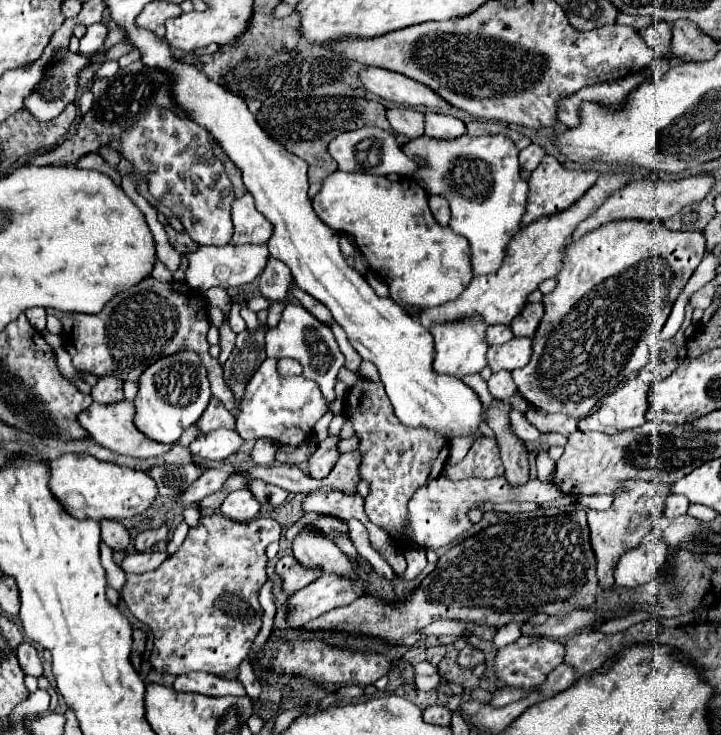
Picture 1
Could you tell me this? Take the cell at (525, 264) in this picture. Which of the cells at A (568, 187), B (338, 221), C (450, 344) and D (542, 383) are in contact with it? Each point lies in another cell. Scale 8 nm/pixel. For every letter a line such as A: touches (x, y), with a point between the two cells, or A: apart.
A: touches (565, 209)
B: touches (452, 300)
C: touches (451, 321)
D: touches (563, 260)

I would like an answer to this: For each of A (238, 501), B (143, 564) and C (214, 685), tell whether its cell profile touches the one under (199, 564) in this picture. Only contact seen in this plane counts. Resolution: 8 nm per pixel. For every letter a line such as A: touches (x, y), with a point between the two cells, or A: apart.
A: touches (238, 520)
B: touches (149, 571)
C: touches (203, 671)

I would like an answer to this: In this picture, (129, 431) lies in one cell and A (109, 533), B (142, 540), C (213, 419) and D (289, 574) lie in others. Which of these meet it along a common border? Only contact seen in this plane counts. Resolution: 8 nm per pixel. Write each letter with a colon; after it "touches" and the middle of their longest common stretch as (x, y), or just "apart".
A: apart
B: apart
C: apart
D: apart

